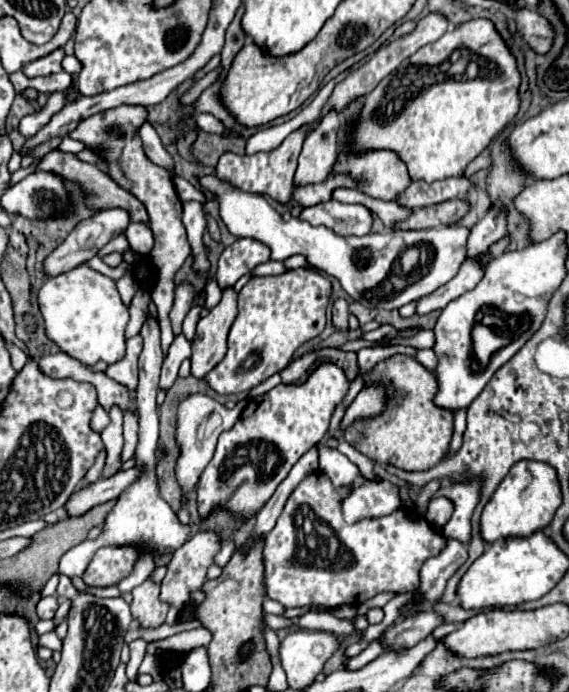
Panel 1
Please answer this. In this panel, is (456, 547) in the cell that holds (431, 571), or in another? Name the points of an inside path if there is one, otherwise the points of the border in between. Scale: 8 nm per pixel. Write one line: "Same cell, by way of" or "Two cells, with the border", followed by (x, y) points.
Same cell, by way of (445, 562)

